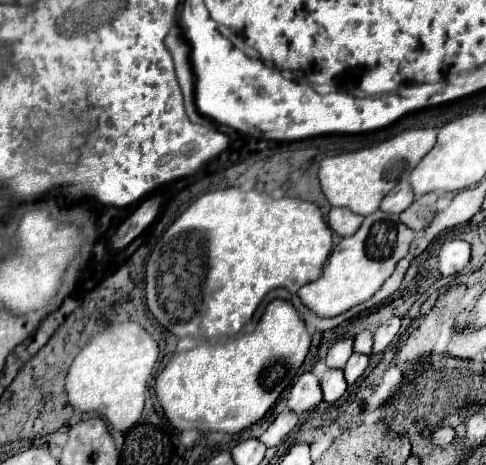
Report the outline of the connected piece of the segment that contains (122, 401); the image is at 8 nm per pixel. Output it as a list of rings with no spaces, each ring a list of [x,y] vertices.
[[[137,322],[111,324],[99,330],[79,350],[79,354],[69,366],[65,378],[65,392],[69,404],[79,412],[85,414],[95,412],[103,416],[119,432],[131,428],[143,412],[147,380],[151,376],[153,364],[157,362],[157,356],[159,356],[157,342]]]

